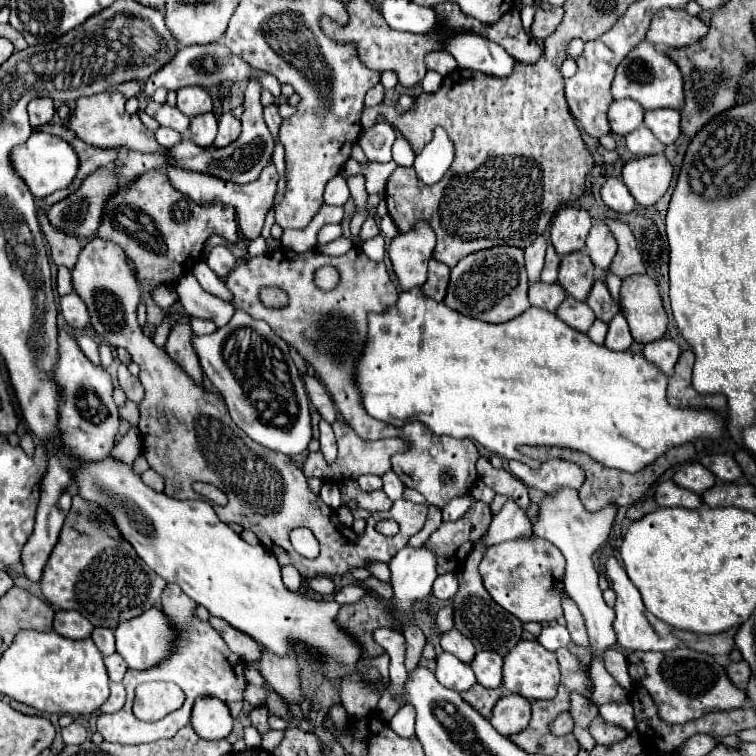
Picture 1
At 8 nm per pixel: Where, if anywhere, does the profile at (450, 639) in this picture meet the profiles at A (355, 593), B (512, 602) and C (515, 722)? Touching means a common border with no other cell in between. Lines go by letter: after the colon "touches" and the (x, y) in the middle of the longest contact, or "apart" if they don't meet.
A: apart
B: apart
C: apart

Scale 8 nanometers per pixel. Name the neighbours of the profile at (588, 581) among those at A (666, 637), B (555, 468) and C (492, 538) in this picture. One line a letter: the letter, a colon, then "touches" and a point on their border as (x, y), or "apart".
A: touches (613, 626)
B: touches (562, 490)
C: touches (533, 529)

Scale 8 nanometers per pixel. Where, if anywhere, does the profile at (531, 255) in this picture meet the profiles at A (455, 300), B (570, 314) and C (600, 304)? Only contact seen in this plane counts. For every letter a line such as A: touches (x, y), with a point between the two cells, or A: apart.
A: touches (525, 267)
B: apart
C: apart

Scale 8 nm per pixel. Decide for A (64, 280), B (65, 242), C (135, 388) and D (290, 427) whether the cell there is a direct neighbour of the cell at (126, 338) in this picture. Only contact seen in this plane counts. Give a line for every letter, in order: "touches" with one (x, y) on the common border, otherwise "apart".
A: touches (71, 281)
B: touches (78, 256)
C: touches (143, 388)
D: touches (245, 432)

